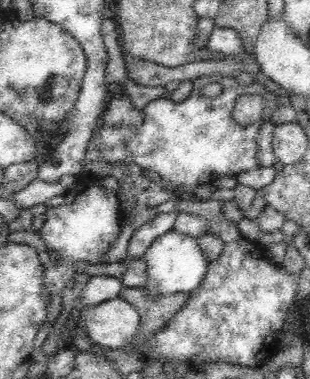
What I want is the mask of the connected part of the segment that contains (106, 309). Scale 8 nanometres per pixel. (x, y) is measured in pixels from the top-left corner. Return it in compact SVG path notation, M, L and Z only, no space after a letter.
M116 297L82 308L79 324L84 329L87 339L93 341L94 348L101 346L121 349L133 341L136 330L140 325L140 318L138 310L131 303Z

